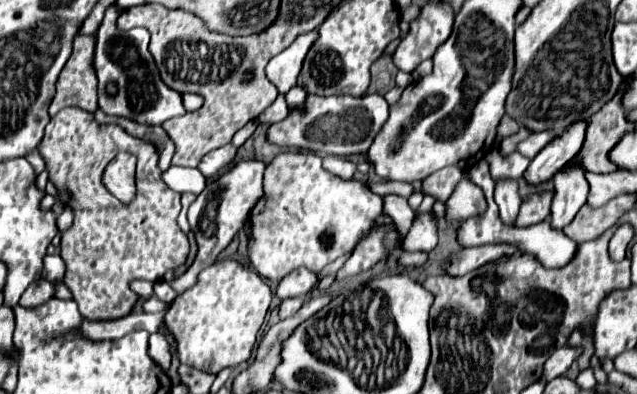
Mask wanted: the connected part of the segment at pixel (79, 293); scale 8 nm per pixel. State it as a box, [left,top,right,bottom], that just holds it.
[39,34,189,320]

